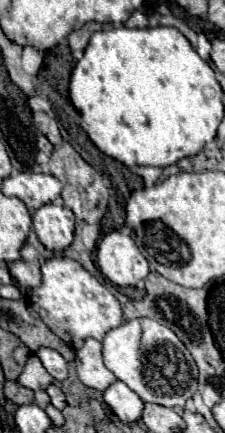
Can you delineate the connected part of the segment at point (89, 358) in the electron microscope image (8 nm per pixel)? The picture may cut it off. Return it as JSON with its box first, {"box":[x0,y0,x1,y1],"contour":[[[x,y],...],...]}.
{"box":[76,338,116,392],"contour":[[[88,338],[76,352],[76,370],[86,386],[102,392],[116,382],[116,376],[102,362],[102,344],[94,338]]]}

